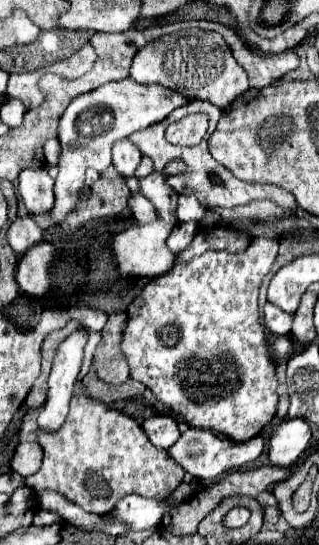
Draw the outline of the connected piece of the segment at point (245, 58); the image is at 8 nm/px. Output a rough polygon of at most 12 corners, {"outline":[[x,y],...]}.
{"outline":[[204,21],[230,45],[250,87],[266,87],[298,67],[294,51],[252,51],[226,25]]}

